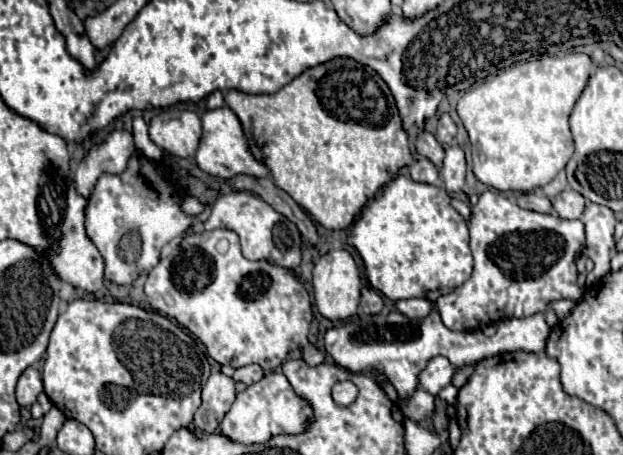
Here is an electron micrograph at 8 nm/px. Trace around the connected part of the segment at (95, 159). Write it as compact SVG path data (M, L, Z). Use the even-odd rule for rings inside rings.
M124 129L110 131L98 145L92 145L76 169L76 189L82 197L90 197L96 181L104 173L122 173L134 155L132 133Z

